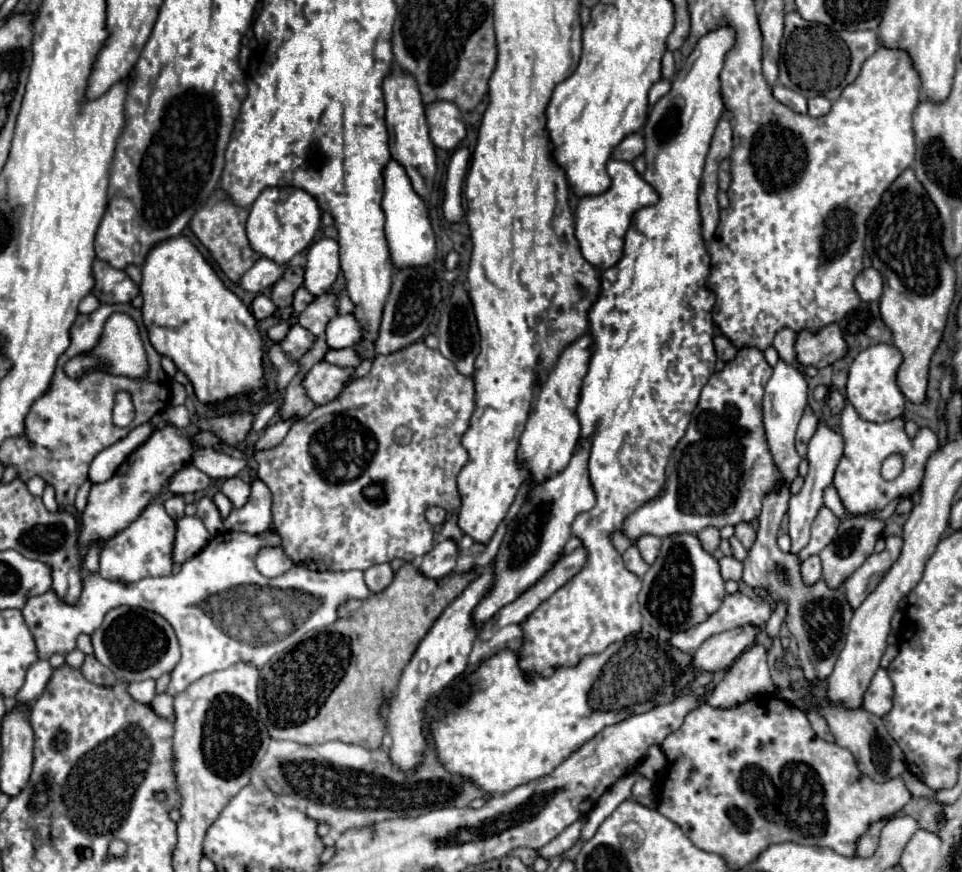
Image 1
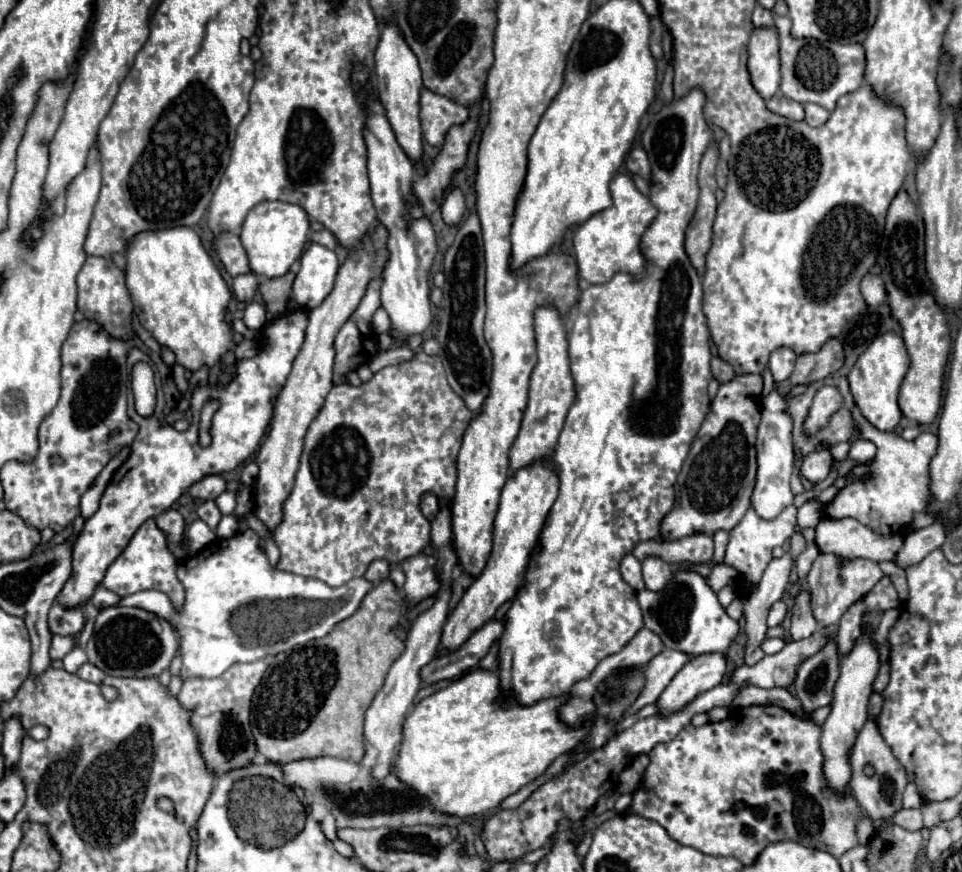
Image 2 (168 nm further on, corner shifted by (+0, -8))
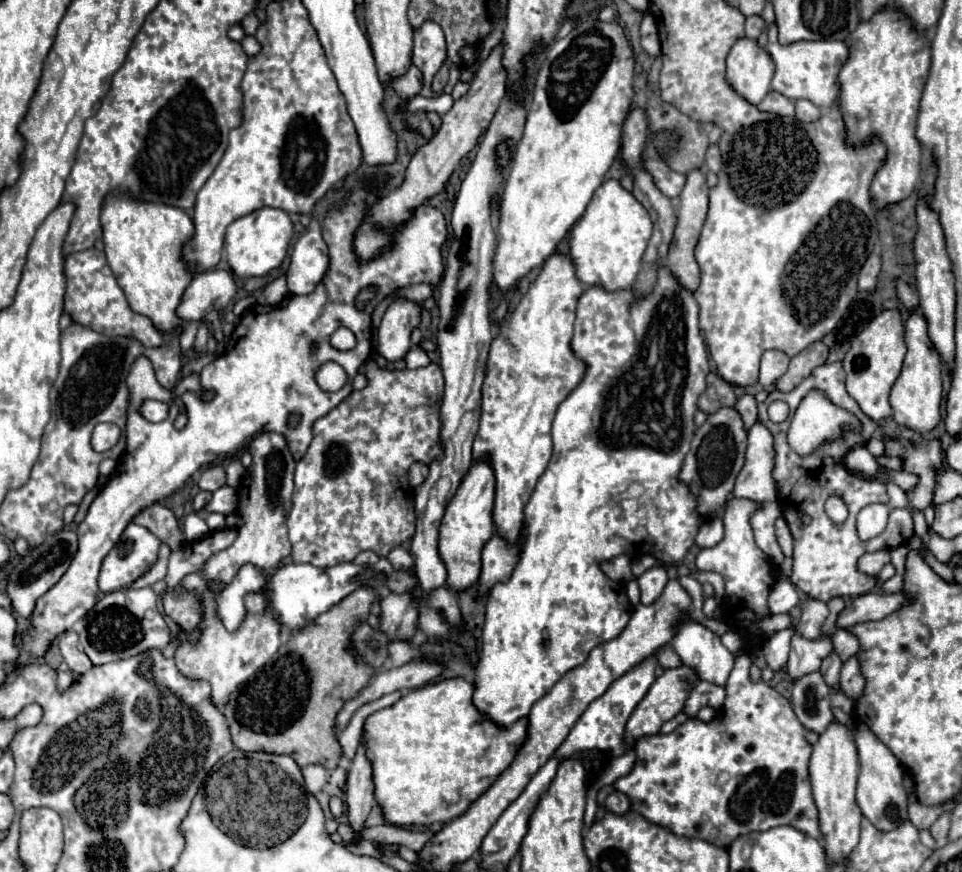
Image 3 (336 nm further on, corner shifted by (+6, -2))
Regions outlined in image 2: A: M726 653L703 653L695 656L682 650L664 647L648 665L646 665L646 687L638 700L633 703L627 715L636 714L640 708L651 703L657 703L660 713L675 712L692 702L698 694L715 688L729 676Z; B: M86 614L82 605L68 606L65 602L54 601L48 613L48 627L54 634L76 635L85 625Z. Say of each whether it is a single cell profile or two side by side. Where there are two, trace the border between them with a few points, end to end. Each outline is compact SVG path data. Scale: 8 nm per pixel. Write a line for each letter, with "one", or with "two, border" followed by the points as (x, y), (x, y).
A: two, border (692, 656), (665, 686), (655, 700), (656, 702)
B: one

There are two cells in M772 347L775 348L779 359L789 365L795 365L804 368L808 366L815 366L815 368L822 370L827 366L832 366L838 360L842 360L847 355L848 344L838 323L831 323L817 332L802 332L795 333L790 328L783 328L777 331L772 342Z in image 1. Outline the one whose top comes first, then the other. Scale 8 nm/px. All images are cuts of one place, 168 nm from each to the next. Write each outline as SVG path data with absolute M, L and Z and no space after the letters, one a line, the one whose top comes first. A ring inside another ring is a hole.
M831 323L817 332L802 330L795 342L796 364L822 370L847 355L848 344L838 323Z
M783 328L777 331L772 342L772 347L775 348L779 359L789 365L796 364L795 342L797 333L790 328Z

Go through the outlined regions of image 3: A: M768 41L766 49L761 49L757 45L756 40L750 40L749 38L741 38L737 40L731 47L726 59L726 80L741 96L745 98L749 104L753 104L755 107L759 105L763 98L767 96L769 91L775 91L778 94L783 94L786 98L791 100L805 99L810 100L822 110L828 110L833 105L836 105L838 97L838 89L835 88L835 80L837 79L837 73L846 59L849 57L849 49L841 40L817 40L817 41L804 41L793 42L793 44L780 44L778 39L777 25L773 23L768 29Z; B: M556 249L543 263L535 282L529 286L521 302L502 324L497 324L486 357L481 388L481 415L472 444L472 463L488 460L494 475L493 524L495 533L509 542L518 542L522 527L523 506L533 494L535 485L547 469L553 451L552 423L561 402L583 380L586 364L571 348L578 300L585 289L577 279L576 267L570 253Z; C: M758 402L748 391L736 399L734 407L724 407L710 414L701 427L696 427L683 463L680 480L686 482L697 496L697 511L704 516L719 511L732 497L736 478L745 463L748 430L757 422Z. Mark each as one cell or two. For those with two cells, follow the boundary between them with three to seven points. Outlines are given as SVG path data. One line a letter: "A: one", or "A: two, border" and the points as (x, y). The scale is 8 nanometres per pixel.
A: two, border (766, 49), (765, 51), (773, 64), (773, 74), (770, 79), (772, 90)
B: one
C: two, border (734, 406), (743, 427), (747, 431)

